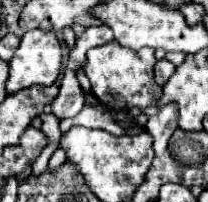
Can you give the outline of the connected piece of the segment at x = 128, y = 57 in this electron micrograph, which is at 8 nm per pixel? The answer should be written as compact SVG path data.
M109 42L103 46L95 46L87 52L87 60L83 70L91 82L91 92L97 96L101 104L111 110L131 110L131 108L147 108L155 106L161 98L161 88L153 80L153 66L157 58L153 50L129 50L117 46L117 42Z

